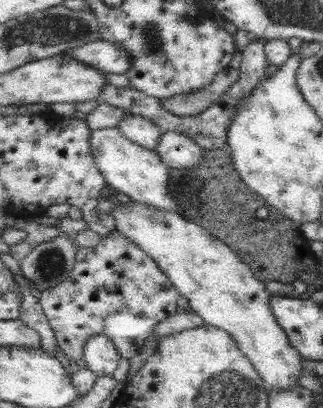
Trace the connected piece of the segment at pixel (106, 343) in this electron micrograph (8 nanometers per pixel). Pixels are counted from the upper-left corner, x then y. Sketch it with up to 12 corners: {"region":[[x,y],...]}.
{"region":[[110,337],[86,343],[85,365],[112,375],[121,353]]}

